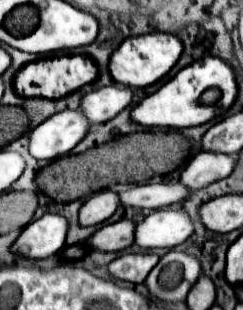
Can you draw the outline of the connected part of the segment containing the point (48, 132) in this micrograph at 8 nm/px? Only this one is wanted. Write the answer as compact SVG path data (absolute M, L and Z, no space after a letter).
M81 109L55 113L29 131L29 153L45 161L63 157L85 137L89 125Z

